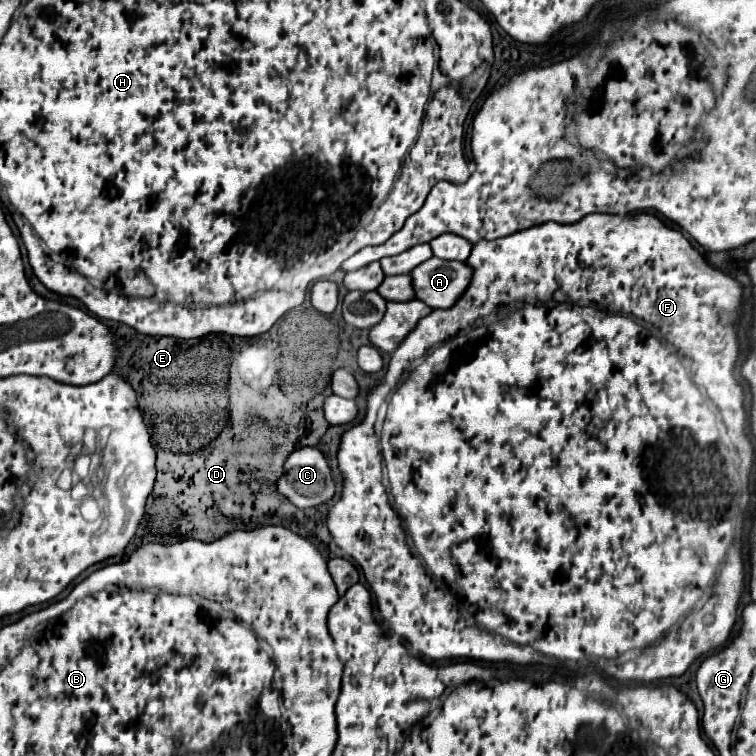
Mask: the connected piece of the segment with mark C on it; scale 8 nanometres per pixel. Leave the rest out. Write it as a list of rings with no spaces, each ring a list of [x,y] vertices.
[[[299,448],[289,454],[277,490],[301,510],[331,500],[335,496],[335,480],[321,450]]]

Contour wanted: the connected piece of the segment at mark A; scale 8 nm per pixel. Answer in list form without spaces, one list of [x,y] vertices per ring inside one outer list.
[[[431,258],[411,272],[415,296],[431,308],[451,308],[471,282],[471,268],[465,262]]]

